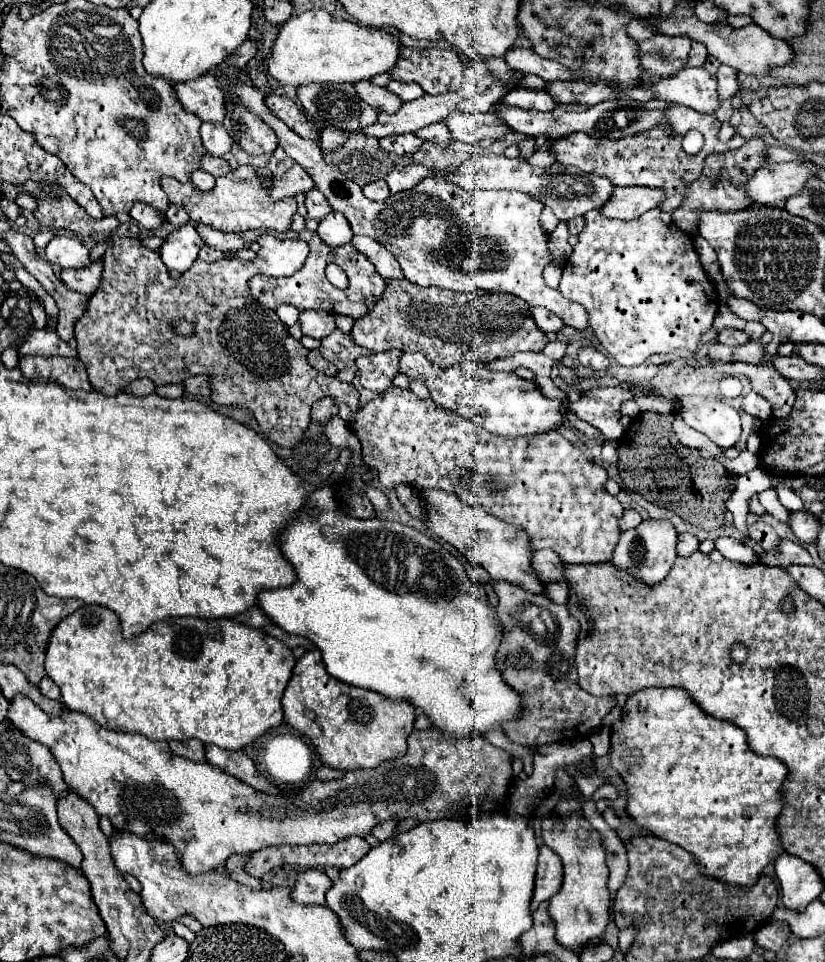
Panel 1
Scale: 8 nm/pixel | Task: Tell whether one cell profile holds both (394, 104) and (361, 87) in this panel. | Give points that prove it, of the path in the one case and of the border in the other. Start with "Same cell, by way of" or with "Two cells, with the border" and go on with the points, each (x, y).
Same cell, by way of (375, 96)

